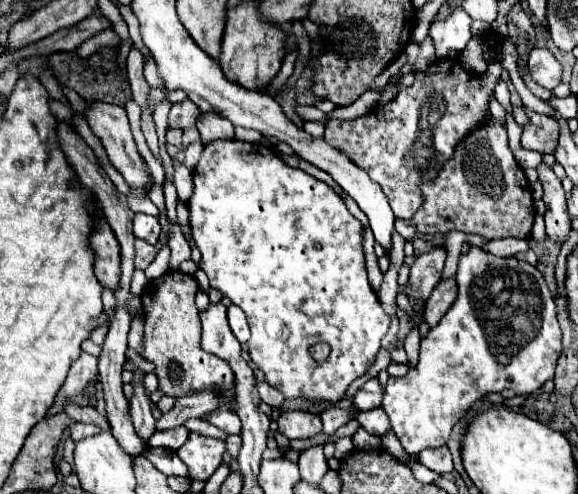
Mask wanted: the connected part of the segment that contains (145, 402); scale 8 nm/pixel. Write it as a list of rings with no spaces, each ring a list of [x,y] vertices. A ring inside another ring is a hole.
[[[133,370],[133,378],[131,378],[133,396],[129,400],[129,406],[137,434],[147,442],[147,438],[155,432],[155,418],[151,414],[151,400],[149,400],[149,392],[143,386],[143,376],[145,372]]]

